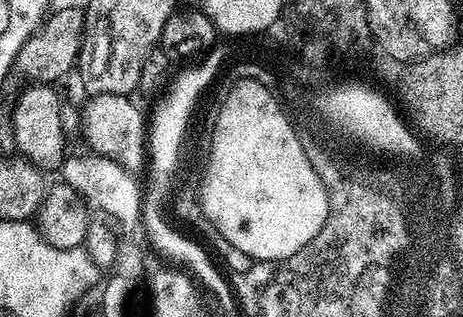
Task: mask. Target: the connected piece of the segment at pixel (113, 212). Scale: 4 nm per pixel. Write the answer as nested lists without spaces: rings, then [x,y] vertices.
[[[69,155],[64,160],[60,168],[63,183],[83,196],[89,211],[95,217],[114,225],[123,235],[131,235],[132,231],[136,228],[138,230],[141,225],[143,191],[135,180],[137,177],[103,155],[89,155]]]

